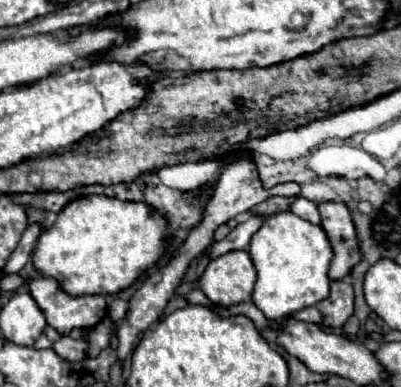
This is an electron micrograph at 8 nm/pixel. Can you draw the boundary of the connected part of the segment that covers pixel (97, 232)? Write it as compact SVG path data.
M106 195L78 197L68 203L34 249L34 267L54 277L70 295L112 295L128 289L154 267L172 241L168 221L148 203L128 203Z

